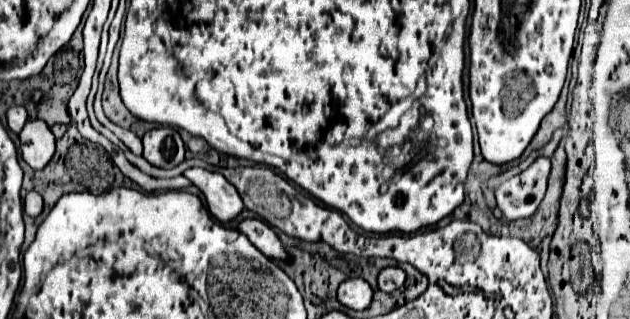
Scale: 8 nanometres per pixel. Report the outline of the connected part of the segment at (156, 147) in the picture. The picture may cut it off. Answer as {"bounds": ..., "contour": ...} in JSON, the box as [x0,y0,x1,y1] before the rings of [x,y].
{"bounds":[143,127,185,169],"contour":[[[157,127],[143,135],[143,157],[163,169],[171,169],[185,159],[185,145],[173,127]]]}

